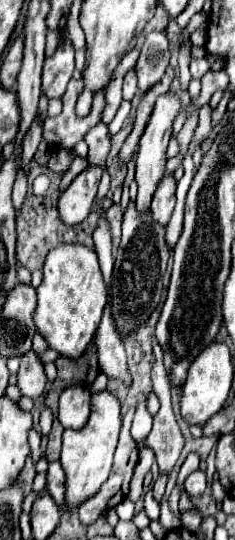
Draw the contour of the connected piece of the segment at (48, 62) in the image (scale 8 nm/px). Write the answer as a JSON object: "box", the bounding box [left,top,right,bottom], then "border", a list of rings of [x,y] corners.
{"box":[42,35,74,99],"border":[[[62,35],[54,55],[44,59],[44,69],[42,69],[44,95],[48,99],[60,99],[66,91],[68,81],[72,79],[72,71],[74,71],[74,47],[66,39],[66,35]]]}

